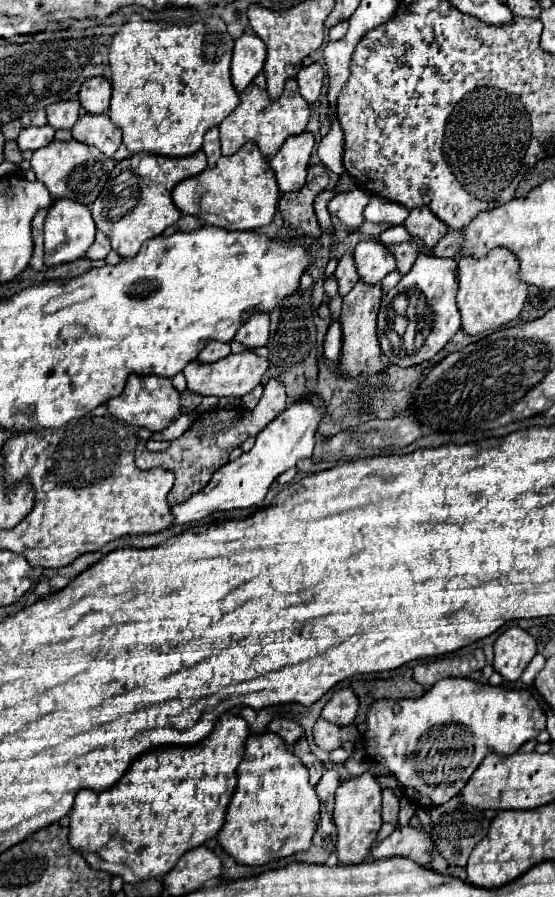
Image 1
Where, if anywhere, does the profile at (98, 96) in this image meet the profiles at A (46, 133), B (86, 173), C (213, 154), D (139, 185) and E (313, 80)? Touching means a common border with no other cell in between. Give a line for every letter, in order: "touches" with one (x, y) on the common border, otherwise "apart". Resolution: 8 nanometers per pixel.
A: apart
B: apart
C: apart
D: apart
E: apart

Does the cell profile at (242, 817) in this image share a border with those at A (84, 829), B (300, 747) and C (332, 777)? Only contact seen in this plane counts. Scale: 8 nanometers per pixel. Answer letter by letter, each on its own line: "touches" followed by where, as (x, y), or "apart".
A: touches (235, 785)
B: touches (298, 758)
C: touches (317, 796)

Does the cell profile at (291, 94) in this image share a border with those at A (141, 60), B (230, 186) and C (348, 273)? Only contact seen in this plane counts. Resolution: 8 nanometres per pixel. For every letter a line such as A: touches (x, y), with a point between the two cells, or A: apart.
A: touches (232, 110)
B: touches (243, 145)
C: apart

